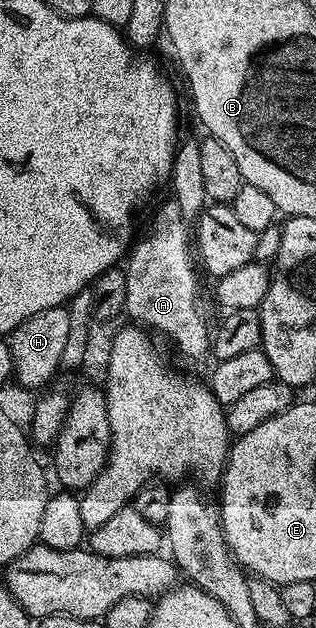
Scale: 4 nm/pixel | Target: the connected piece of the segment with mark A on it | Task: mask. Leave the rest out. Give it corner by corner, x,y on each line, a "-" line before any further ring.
166,200
149,218
145,231
132,243
123,269
127,276
127,300
125,314
136,325
152,332
162,334
189,362
197,362
211,350
211,330
205,327
205,318
197,307
197,274
193,271
195,258
191,253
191,232
185,228
187,219
181,215
176,202

